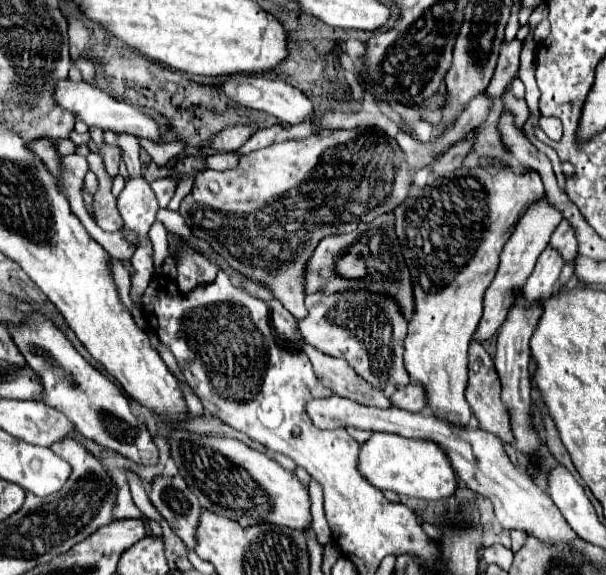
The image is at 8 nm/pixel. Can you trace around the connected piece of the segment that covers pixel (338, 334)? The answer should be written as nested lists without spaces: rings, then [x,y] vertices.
[[[348,289],[332,295],[318,291],[306,295],[306,309],[308,317],[300,321],[300,331],[312,347],[326,355],[346,359],[360,377],[378,389],[384,389],[386,383],[396,387],[410,383],[402,365],[402,343],[408,321],[400,313],[400,305],[396,305],[396,301],[360,289]]]

